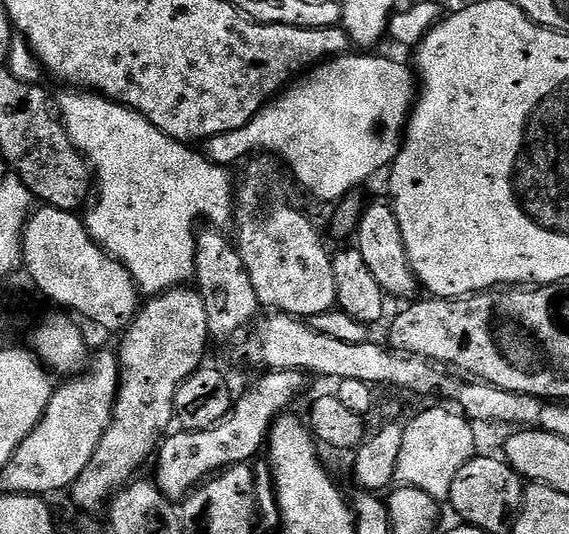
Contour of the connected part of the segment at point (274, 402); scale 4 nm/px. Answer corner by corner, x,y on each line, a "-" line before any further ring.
265,371
262,376
242,399
240,396
234,402
223,421
202,431
178,430
178,435
170,434
160,444
155,455
155,482
167,498
184,500
190,491
200,487
206,479
227,467
253,461
257,450
266,446
273,420
279,413
292,408
289,406
304,393
307,375
304,371

